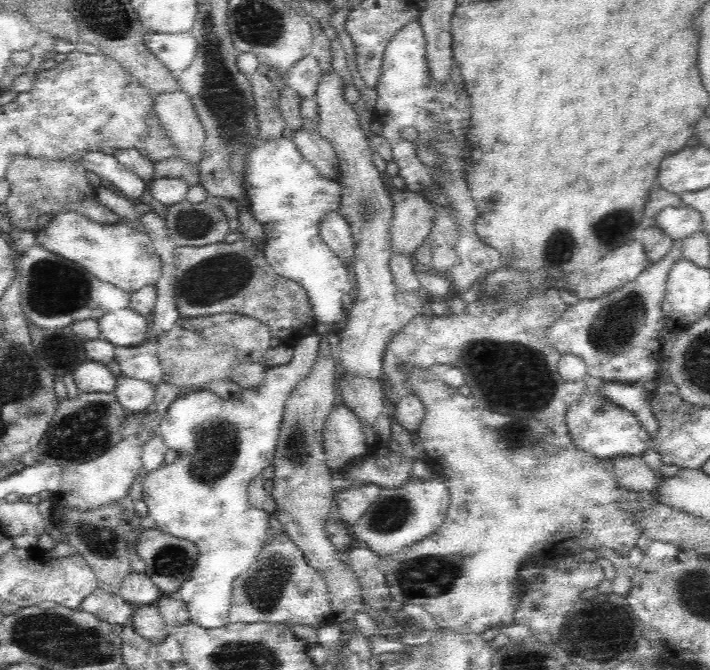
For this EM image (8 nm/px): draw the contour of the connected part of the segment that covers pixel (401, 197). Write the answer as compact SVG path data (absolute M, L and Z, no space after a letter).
M391 188L391 197L394 211L390 229L392 253L413 256L420 244L429 238L438 204L406 188Z

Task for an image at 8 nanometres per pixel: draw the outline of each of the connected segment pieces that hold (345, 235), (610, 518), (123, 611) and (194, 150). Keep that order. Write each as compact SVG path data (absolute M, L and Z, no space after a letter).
M339 211L328 212L322 218L319 233L330 250L351 269L355 246L352 242L352 229L348 226L344 215Z
M408 366L408 378L406 378L405 386L413 390L413 394L424 405L424 418L422 418L422 422L420 422L420 426L418 426L415 433L426 452L426 461L430 464L438 464L438 469L443 469L450 474L451 479L446 480L451 495L450 506L444 522L434 534L392 556L380 557L380 566L384 570L388 589L394 600L402 602L404 605L423 606L428 614L434 617L436 624L444 629L448 628L464 634L482 634L488 628L502 628L515 623L514 613L527 589L524 582L520 580L519 570L528 556L541 556L546 550L558 550L558 552L570 550L572 554L581 553L582 551L588 553L593 551L593 547L600 546L613 549L615 554L624 557L628 555L628 552L636 546L638 538L644 535L642 529L637 526L637 516L635 516L643 503L634 491L627 490L616 479L613 466L609 460L594 458L592 454L579 450L574 445L570 435L552 432L550 425L540 419L496 414L496 412L480 408L474 400L466 398L470 394L466 394L464 389L448 386L437 374L433 373L431 368L432 366L430 368L411 368L411 366Z
M100 588L84 598L79 608L95 614L100 620L121 626L130 622L135 609L120 595L106 593Z
M178 86L176 90L172 90L172 92L164 92L155 96L153 108L166 134L172 139L174 146L177 148L179 157L199 166L199 162L202 160L202 146L204 146L205 130L203 129L203 124L200 122L200 119L197 117L190 96L183 90L180 90Z

